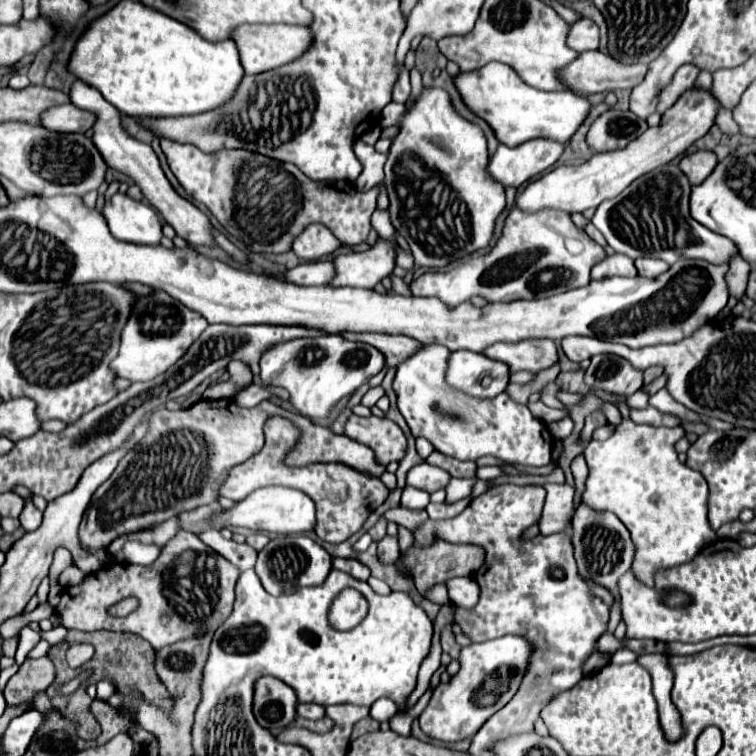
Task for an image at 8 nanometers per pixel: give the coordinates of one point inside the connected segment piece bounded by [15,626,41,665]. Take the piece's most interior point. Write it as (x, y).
(29, 639)

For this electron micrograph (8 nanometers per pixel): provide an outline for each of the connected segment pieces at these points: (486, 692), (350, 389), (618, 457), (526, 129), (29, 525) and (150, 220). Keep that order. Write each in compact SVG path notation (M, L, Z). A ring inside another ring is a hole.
M504 635L462 647L458 675L454 675L450 683L440 683L434 689L428 707L420 713L422 731L440 741L460 741L472 737L520 689L532 653L534 643L528 637L518 635Z
M324 335L316 339L294 339L276 345L264 353L260 359L260 379L262 383L272 383L284 387L290 393L292 407L316 421L328 419L334 405L352 395L360 385L368 383L384 367L382 353L366 343L352 343L338 335Z
M622 419L614 435L606 441L590 441L584 449L584 457L590 469L588 481L582 494L582 502L598 511L612 511L628 527L636 553L630 571L638 581L654 587L654 577L662 569L678 567L690 563L702 547L708 547L716 539L716 531L710 529L708 521L708 483L702 473L690 469L686 463L678 461L674 449L676 441L684 437L682 427L654 427L640 425L632 419Z
M488 63L482 69L460 73L454 83L464 103L482 117L494 129L496 139L508 147L518 147L530 139L552 139L568 145L592 109L586 97L572 91L546 93L526 85L514 69L502 63Z
M26 505L24 513L20 515L20 523L26 531L34 531L42 523L43 513L38 511L34 505Z
M116 193L110 201L106 201L102 215L116 239L140 245L158 245L162 239L162 223L156 211L150 205L134 201L122 193Z

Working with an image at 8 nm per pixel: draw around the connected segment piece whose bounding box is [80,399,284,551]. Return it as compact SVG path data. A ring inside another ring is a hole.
M202 399L182 411L156 409L150 415L148 435L94 493L80 525L82 549L106 549L124 533L128 535L158 525L182 511L214 503L228 471L262 451L262 429L266 419L274 415L284 417L284 409L272 401L262 401L252 409L240 409L232 399Z

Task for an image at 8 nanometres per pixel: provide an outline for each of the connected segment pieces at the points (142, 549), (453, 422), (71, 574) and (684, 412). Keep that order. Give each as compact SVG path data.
M126 543L120 553L114 555L116 561L136 563L136 565L152 565L158 557L160 549L156 545L142 545L142 543Z
M420 345L414 355L396 365L394 391L398 409L412 435L426 437L436 451L461 461L494 455L510 465L544 467L552 463L554 439L548 427L526 405L510 399L508 393L500 393L494 399L474 399L446 385L444 373L448 357L450 351L442 345Z
M70 565L68 569L62 571L58 581L60 581L62 587L70 587L70 585L80 585L84 579L86 579L86 573L80 571L76 565Z
M660 389L658 393L654 393L650 397L650 405L664 411L664 413L672 413L672 415L678 415L682 421L702 421L702 417L698 417L696 413L692 413L690 409L686 409L684 405L676 403L670 393L666 389Z

